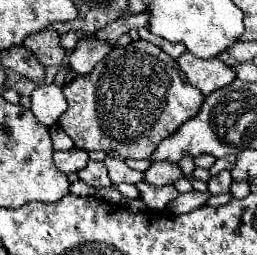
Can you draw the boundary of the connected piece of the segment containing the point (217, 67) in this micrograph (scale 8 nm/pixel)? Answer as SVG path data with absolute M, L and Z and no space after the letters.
M186 51L180 55L178 63L180 63L182 71L186 73L186 79L194 87L198 87L204 95L210 95L212 91L216 91L236 79L236 73L220 59L200 61L200 59L192 57L190 51Z

